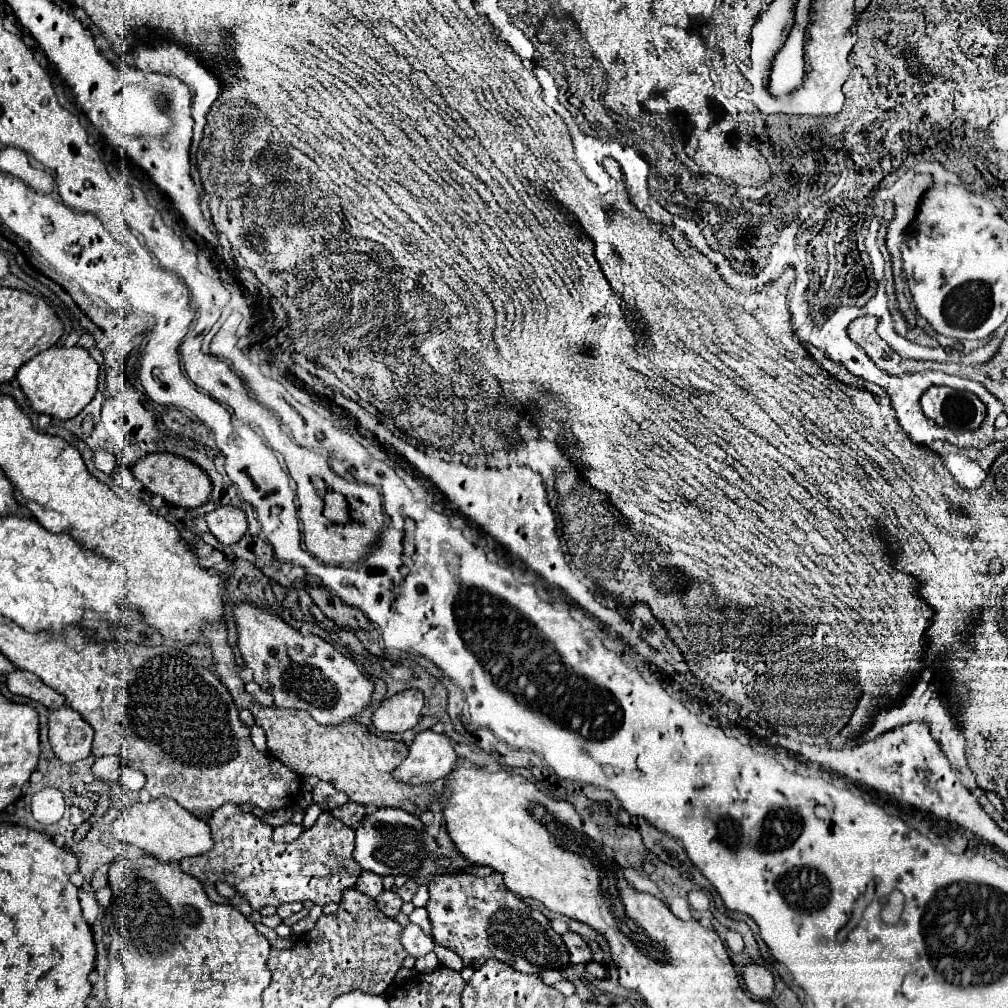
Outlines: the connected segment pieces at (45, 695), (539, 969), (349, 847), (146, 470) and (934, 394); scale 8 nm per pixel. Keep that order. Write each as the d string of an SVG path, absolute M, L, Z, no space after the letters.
M13 670L5 674L5 682L7 688L13 694L21 694L27 698L33 698L41 704L45 704L49 710L57 710L63 706L63 696L57 694L53 688L49 688L47 684L43 684L35 674L25 672L25 670Z
M493 872L491 876L485 876L485 878L477 878L473 874L443 874L443 876L435 876L429 882L429 892L431 892L431 900L427 904L427 912L433 924L433 940L453 950L455 954L459 954L467 968L477 970L489 958L503 960L505 964L513 966L517 972L523 972L523 974L543 974L545 970L565 970L571 964L569 950L563 944L561 934L557 934L551 928L549 920L539 910L531 910L521 898L513 896L511 890L507 890L503 882L503 874Z
M233 802L217 808L207 824L215 842L213 848L201 856L181 860L181 870L195 876L201 884L231 884L239 894L247 896L253 910L307 900L317 906L341 902L343 892L353 888L361 874L361 866L353 860L353 828L329 812L321 812L315 826L305 830L291 844L273 842L273 828L261 818L243 812L241 806Z
M169 452L143 456L141 460L137 460L137 464L131 468L131 472L133 472L133 476L137 480L143 482L143 486L149 492L163 496L165 502L171 504L171 506L197 508L197 506L203 506L209 500L209 494L211 494L211 480L209 480L209 476L199 466L195 466L193 462L189 462L189 460L181 458L181 456L169 454Z
M945 386L927 388L921 396L921 406L927 418L947 428L977 430L985 418L985 406L975 394Z

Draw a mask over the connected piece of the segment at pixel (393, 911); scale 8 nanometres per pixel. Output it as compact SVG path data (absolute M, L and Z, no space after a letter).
M383 890L383 892L375 898L375 902L377 902L379 910L381 910L385 916L389 916L389 918L395 918L395 916L399 914L399 910L401 910L401 904L403 904L403 900L399 900L399 894L397 894L395 890Z

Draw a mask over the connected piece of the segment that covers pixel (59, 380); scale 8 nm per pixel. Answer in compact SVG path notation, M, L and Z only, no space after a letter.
M53 346L25 362L17 372L19 386L27 400L31 402L31 410L59 420L75 418L93 400L97 392L97 376L99 376L97 362L81 346L73 348Z

